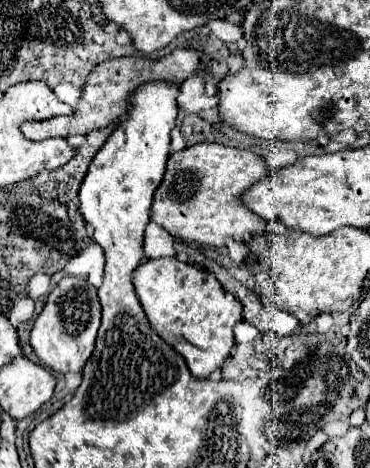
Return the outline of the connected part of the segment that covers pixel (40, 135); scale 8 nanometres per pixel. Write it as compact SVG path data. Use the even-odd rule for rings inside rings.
M174 50L172 54L158 58L158 60L150 60L150 58L142 58L142 56L124 56L124 58L106 60L90 72L90 76L82 88L82 100L76 106L74 114L56 116L56 118L40 120L40 122L24 122L24 126L20 126L22 134L28 140L46 140L46 138L56 138L56 136L66 138L70 134L88 134L90 130L104 128L110 122L116 122L126 114L128 98L140 84L152 82L152 80L184 82L190 74L204 68L208 60L210 58L198 50Z

